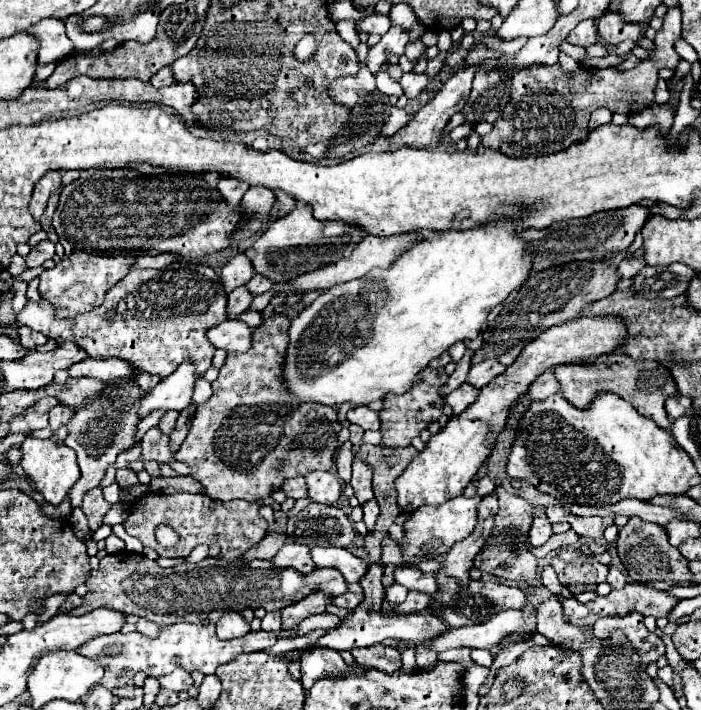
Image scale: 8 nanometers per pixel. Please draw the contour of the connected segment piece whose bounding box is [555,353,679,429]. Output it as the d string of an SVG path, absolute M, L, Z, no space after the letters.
M609 353L609 355L601 355L593 363L557 365L555 371L557 371L557 381L561 383L561 393L565 393L565 399L569 399L577 407L587 407L591 403L593 393L613 391L623 399L627 399L641 415L653 419L661 429L671 427L665 409L665 399L679 395L679 391L669 369L657 361L637 361L631 359L629 355Z

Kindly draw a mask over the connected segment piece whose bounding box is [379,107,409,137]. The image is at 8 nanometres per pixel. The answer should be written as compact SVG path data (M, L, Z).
M393 107L389 119L383 123L383 127L381 127L381 131L379 131L379 137L391 137L391 135L395 135L401 127L405 127L407 123L409 123L409 115L407 115L403 109Z

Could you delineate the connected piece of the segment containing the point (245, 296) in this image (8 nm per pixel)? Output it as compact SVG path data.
M237 287L235 291L231 291L227 295L227 317L235 319L237 315L245 313L249 303L251 303L251 299L253 297L249 295L249 291L245 291L245 287Z

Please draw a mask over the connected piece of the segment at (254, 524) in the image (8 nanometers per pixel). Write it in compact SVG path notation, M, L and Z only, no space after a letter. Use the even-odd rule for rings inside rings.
M149 493L141 497L127 519L123 521L123 527L129 535L137 537L145 547L153 547L161 557L177 557L177 549L165 549L157 545L153 531L157 525L169 525L177 529L181 535L181 557L187 557L197 545L205 543L219 543L221 545L221 557L225 559L237 559L243 557L251 547L255 547L265 535L267 535L267 521L259 515L259 505L251 501L215 501L209 499L203 493L175 493L175 495L157 495Z

